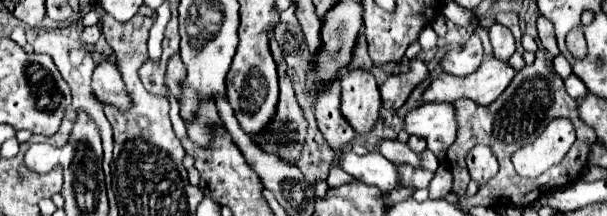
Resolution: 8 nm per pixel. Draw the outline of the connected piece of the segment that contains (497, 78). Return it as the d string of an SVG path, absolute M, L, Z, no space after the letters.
M490 58L468 76L440 74L424 92L426 102L456 102L470 98L476 104L494 102L516 76L516 70L498 58Z

